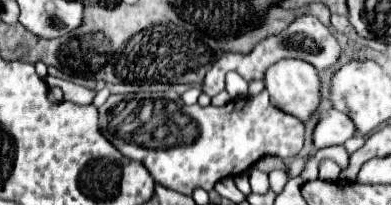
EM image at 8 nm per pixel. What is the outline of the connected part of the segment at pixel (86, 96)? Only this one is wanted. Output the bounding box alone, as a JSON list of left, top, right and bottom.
[45,76,95,104]

